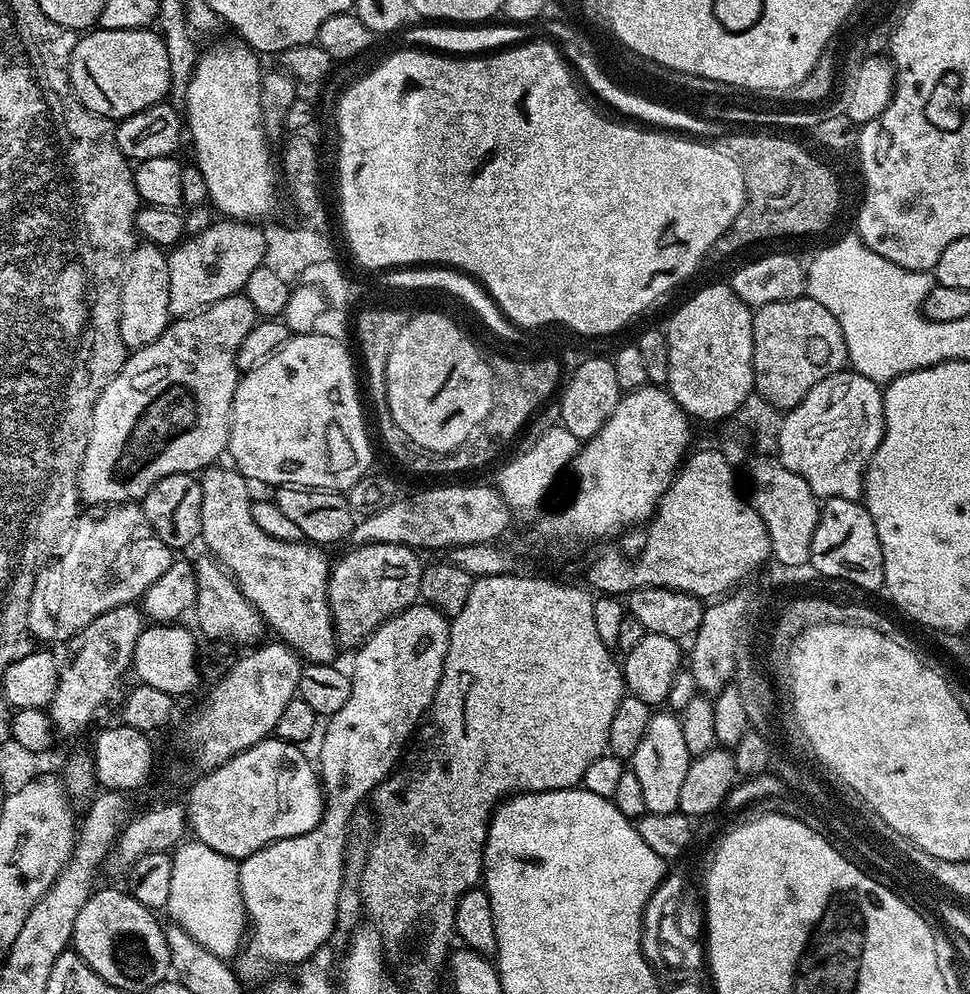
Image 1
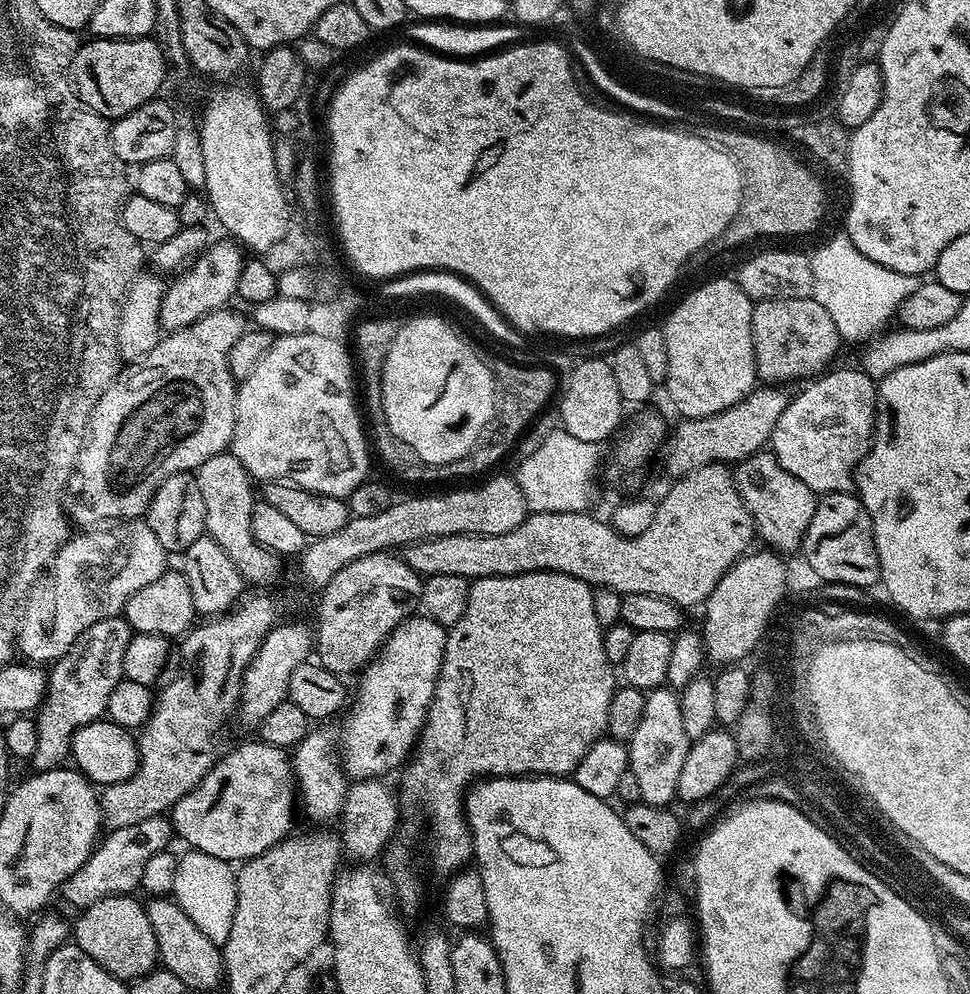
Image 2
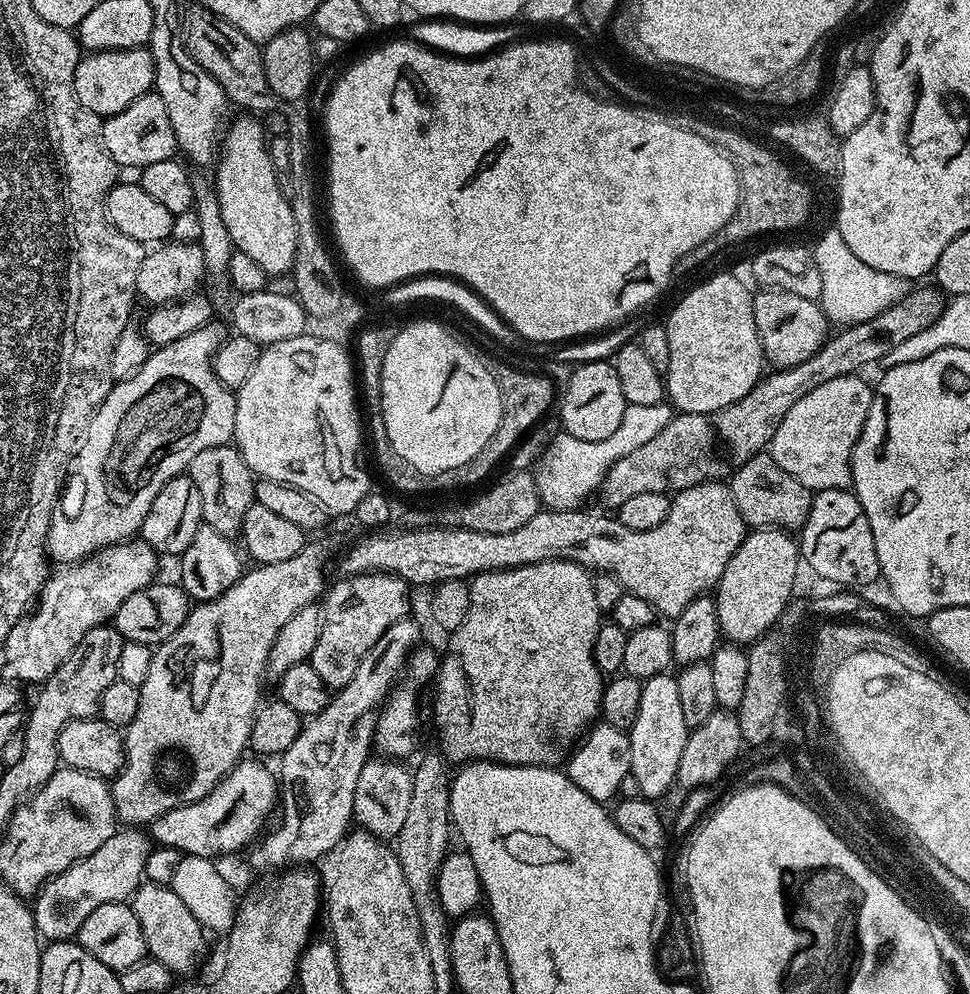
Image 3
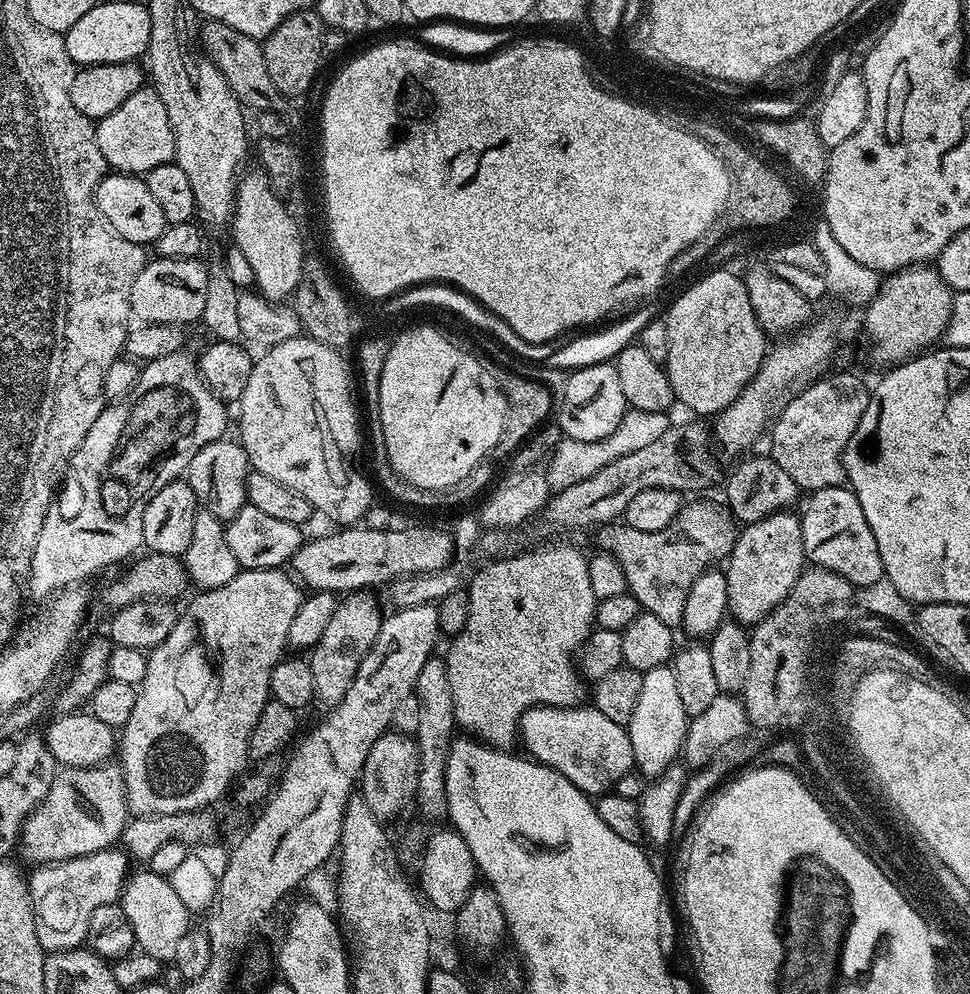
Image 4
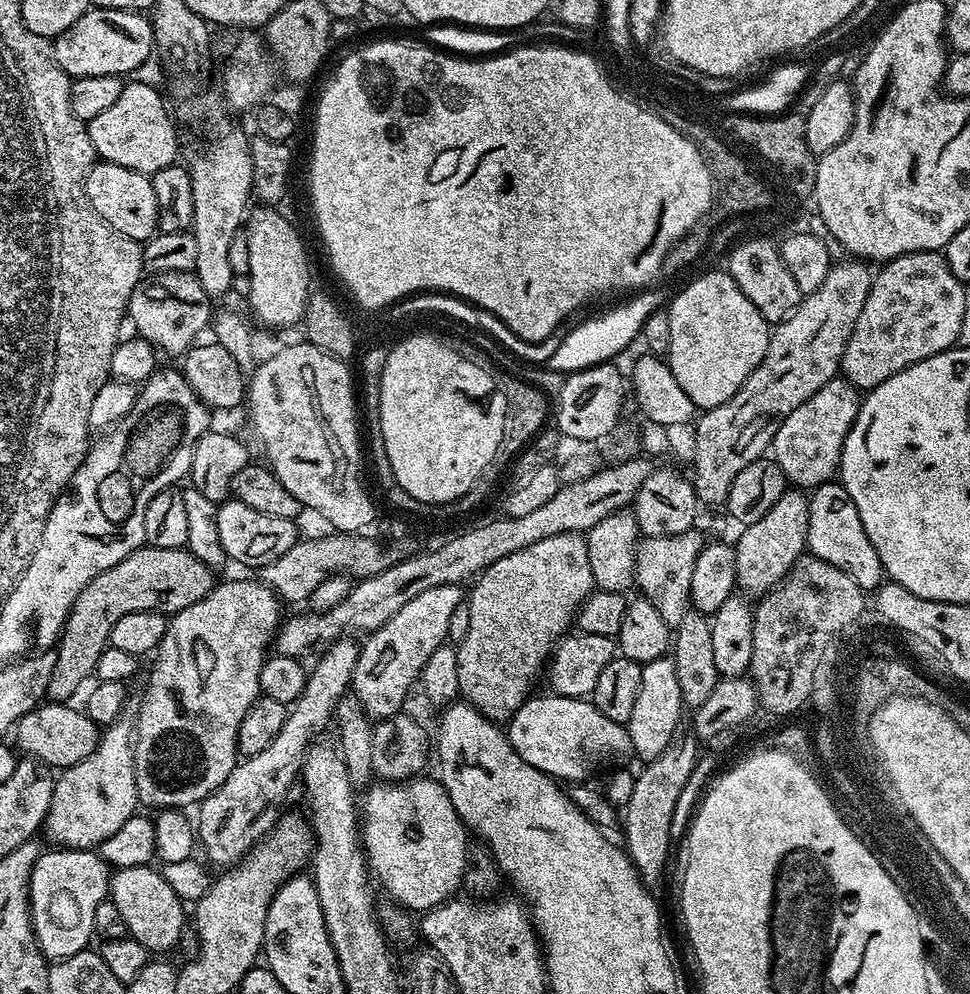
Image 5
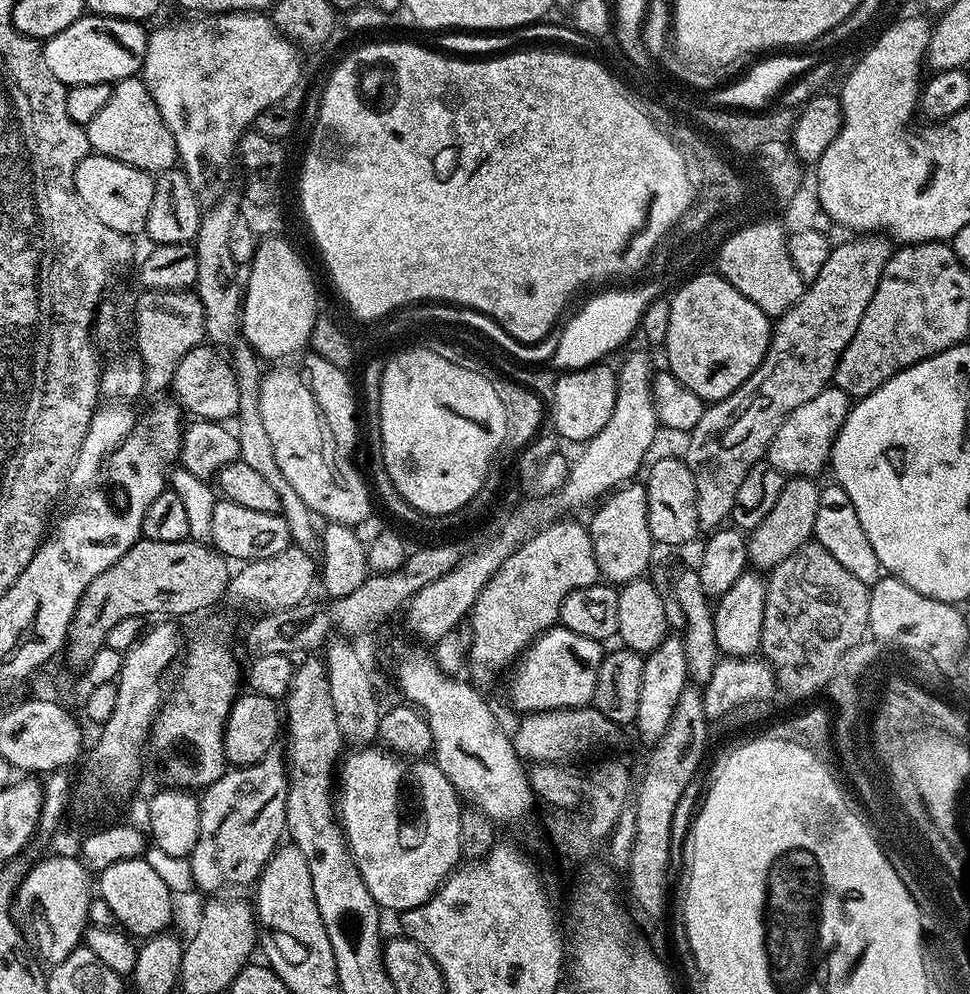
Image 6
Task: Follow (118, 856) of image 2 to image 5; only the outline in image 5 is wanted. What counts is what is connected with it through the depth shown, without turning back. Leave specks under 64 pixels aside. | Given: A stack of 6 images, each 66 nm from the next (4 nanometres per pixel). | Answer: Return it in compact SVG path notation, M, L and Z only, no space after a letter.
M57 847L56 852L41 851L38 862L34 862L34 870L32 871L32 880L28 883L28 903L32 910L32 929L36 931L36 941L40 943L40 951L44 953L44 959L49 962L57 960L65 960L74 954L85 951L89 947L88 939L94 936L96 926L96 911L100 904L105 903L110 896L110 866L100 857L99 851L96 850L77 850L74 848Z

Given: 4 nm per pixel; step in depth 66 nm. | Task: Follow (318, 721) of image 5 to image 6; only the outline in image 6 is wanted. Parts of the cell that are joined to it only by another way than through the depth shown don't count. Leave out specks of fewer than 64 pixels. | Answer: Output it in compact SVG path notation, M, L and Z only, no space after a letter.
M273 750L258 762L245 768L229 767L209 788L199 793L197 844L190 859L192 882L208 894L220 894L223 888L244 888L255 885L269 858L276 853L286 832L286 794L288 793L288 765L283 755Z

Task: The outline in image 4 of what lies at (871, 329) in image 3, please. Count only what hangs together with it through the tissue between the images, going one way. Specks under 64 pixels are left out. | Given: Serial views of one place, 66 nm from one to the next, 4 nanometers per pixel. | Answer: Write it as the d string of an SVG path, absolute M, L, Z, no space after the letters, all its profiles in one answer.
M684 424L681 428L670 426L666 430L666 434L662 434L662 438L658 438L658 442L654 442L653 445L645 446L642 450L634 450L634 454L626 454L622 458L610 462L610 466L602 466L602 470L598 470L598 474L590 474L590 478L586 478L582 482L574 482L574 486L568 486L566 490L552 492L548 497L547 504L538 513L538 520L541 520L548 528L589 528L592 530L601 524L619 521L624 515L626 506L630 506L630 498L634 498L634 494L638 494L642 490L666 488L681 494L703 493L700 491L710 487L720 476L720 468L716 465L715 458L712 457L712 448L714 449L714 444L710 439L709 429L707 432L702 425Z

